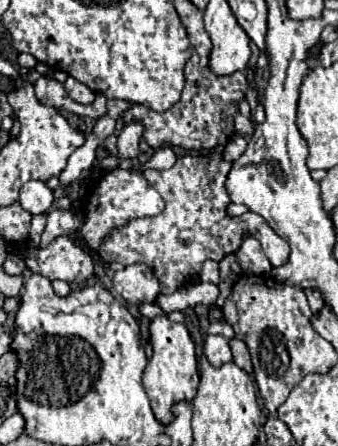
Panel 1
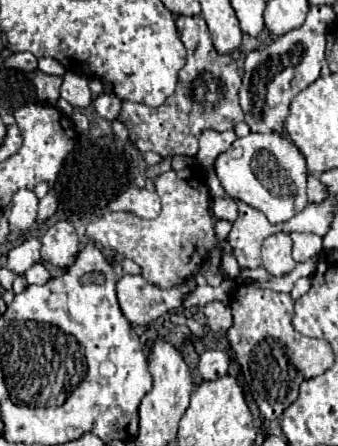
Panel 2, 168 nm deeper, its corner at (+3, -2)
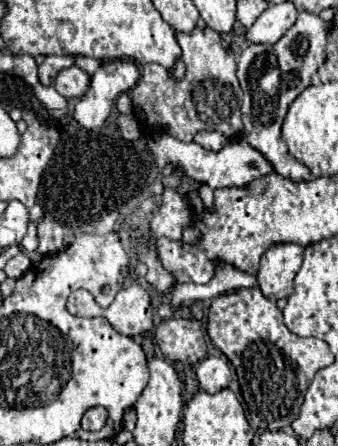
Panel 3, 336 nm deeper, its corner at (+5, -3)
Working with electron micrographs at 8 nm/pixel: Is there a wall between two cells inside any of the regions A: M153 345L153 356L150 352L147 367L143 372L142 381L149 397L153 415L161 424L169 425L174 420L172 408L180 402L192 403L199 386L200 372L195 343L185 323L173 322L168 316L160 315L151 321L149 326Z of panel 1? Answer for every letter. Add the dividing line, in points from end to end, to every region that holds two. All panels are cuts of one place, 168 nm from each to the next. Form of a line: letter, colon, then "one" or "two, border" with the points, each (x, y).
A: one

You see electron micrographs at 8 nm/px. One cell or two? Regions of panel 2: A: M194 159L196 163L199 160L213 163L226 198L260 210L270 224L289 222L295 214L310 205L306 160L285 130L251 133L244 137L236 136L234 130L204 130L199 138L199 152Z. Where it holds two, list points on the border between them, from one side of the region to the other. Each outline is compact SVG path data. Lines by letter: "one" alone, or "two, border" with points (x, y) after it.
A: two, border (238, 138), (226, 150), (213, 163)

